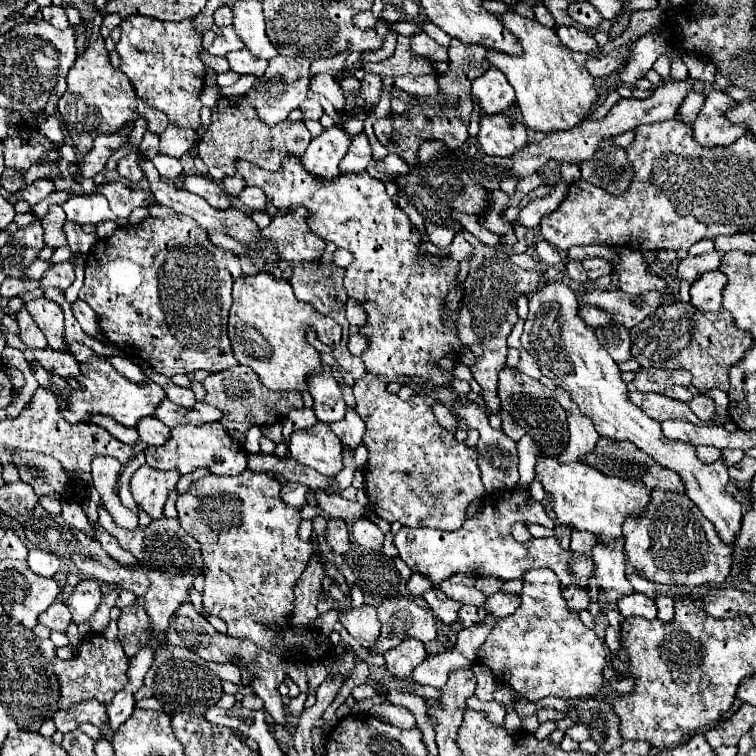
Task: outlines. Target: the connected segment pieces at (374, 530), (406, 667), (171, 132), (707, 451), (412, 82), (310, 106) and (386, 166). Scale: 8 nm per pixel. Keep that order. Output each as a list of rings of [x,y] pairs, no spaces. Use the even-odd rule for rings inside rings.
[[[367,517],[353,521],[351,533],[353,533],[355,543],[359,543],[361,547],[371,549],[371,551],[379,551],[381,543],[383,543],[383,537],[385,537],[383,531],[371,519],[367,519]]]
[[[405,639],[399,647],[385,653],[385,671],[391,679],[411,679],[413,669],[427,657],[425,645],[415,639]]]
[[[169,123],[169,127],[161,133],[161,143],[159,143],[159,153],[171,155],[171,157],[181,157],[189,149],[197,145],[197,133],[191,129],[183,129],[179,125]]]
[[[697,447],[697,457],[703,463],[713,463],[721,457],[721,451],[715,449],[715,447]]]
[[[407,75],[407,77],[395,77],[395,87],[407,91],[411,97],[419,97],[419,95],[435,95],[437,93],[437,81],[439,75],[423,75],[423,77],[415,77],[415,75]]]
[[[305,99],[301,103],[301,113],[303,113],[303,119],[319,119],[323,115],[323,107],[315,99]]]
[[[389,153],[385,159],[381,159],[381,167],[379,167],[381,173],[385,175],[405,175],[409,171],[409,165],[399,157],[399,155],[393,155]]]

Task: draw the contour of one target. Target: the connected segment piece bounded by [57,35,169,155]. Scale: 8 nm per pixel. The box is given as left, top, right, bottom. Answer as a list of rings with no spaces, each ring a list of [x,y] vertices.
[[[93,35],[87,41],[85,51],[77,57],[75,65],[67,75],[67,93],[59,99],[57,111],[67,129],[67,135],[73,139],[75,149],[85,155],[93,147],[93,139],[101,133],[115,133],[123,123],[135,121],[137,115],[143,115],[149,121],[149,131],[161,133],[167,127],[167,117],[163,113],[151,113],[149,105],[135,97],[131,81],[109,63],[109,53],[103,45],[101,35]]]

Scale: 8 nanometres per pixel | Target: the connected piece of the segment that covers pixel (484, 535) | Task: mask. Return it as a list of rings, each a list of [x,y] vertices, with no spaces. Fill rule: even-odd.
[[[497,491],[483,497],[483,513],[479,517],[467,519],[467,523],[459,531],[441,531],[431,527],[401,527],[395,535],[395,547],[401,559],[413,571],[421,571],[427,575],[435,585],[455,573],[469,573],[469,575],[495,575],[503,581],[521,579],[525,571],[535,567],[549,567],[559,575],[563,585],[563,597],[573,611],[581,611],[589,607],[589,593],[587,593],[587,577],[593,575],[593,559],[583,557],[573,551],[563,551],[557,543],[557,537],[549,539],[531,539],[527,543],[517,543],[511,535],[513,521],[529,521],[541,525],[555,525],[541,503],[533,501],[529,495],[519,491]],[[567,567],[573,567],[579,581],[573,581],[567,575]]]

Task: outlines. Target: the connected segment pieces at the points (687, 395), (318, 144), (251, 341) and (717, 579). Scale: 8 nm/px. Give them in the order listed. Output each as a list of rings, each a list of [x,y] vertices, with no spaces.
[[[675,385],[675,387],[669,387],[669,389],[665,389],[663,393],[665,393],[667,397],[671,397],[671,399],[675,397],[677,401],[685,401],[685,403],[693,399],[693,393],[691,393],[687,387],[679,387],[679,385]]]
[[[335,123],[331,129],[325,129],[319,137],[311,139],[301,161],[309,173],[329,179],[339,173],[339,161],[345,157],[349,145],[351,135],[341,123]]]
[[[271,273],[243,275],[233,285],[233,307],[229,311],[229,339],[241,365],[251,367],[261,383],[273,391],[305,391],[305,377],[321,371],[319,351],[307,343],[307,327],[313,325],[325,345],[339,345],[341,327],[331,317],[321,315],[309,303],[293,295],[285,279],[273,279]]]
[[[653,489],[651,497],[643,517],[627,519],[623,525],[627,561],[641,577],[665,585],[721,585],[729,575],[733,549],[721,541],[715,527],[687,495]]]

